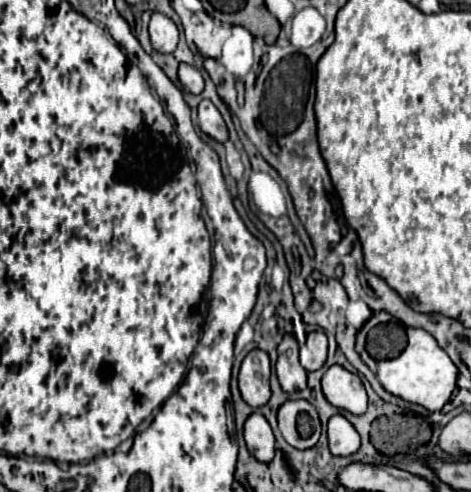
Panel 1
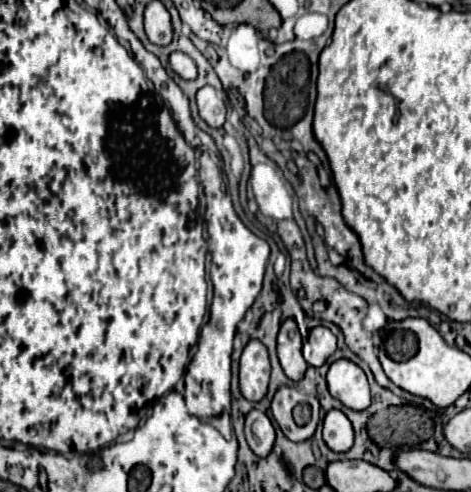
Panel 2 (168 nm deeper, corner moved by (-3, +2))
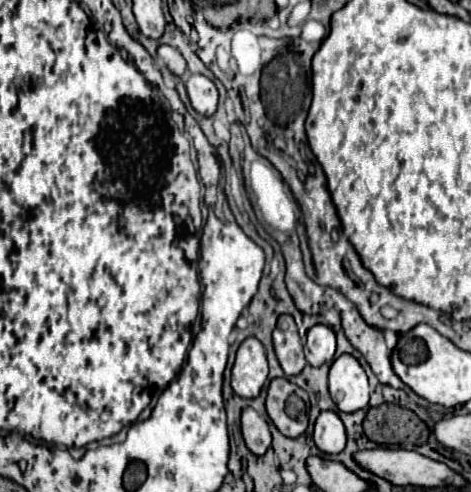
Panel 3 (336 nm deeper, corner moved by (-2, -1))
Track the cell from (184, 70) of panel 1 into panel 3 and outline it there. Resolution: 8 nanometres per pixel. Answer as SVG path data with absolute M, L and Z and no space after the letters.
M160 46L158 48L158 56L164 60L164 64L178 76L178 78L184 78L186 72L188 72L188 66L186 66L186 60L184 56L172 48L172 46Z

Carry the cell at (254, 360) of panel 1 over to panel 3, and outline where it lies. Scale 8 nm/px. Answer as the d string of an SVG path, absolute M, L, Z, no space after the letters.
M246 338L236 354L232 368L232 390L246 400L260 394L268 378L268 362L264 356L264 346L256 338Z

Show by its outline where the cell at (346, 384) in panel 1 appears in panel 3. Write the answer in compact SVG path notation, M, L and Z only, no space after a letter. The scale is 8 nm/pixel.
M342 354L330 366L330 396L340 412L358 412L368 406L369 381L364 368L350 354Z

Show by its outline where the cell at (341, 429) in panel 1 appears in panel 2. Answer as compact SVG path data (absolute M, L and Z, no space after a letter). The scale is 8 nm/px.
M339 409L327 411L323 419L323 441L331 451L349 451L353 445L351 421Z

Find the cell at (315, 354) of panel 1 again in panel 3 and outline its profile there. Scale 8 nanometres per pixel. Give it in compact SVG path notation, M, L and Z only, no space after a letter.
M318 324L308 330L304 354L310 366L322 366L326 362L332 362L334 352L336 352L336 336L332 328Z

